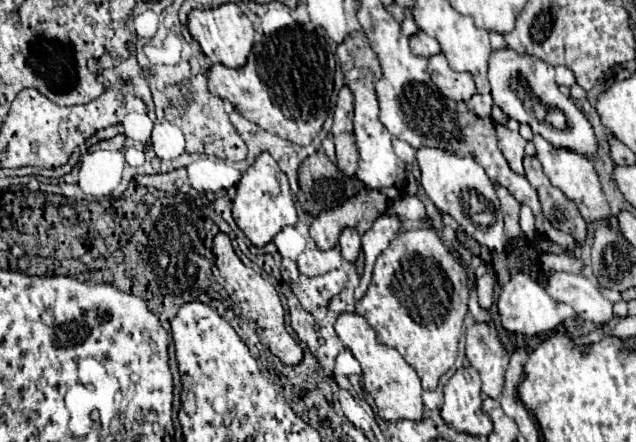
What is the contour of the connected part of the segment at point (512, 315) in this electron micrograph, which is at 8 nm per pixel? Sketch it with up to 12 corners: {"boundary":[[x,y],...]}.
{"boundary":[[527,274],[499,296],[509,332],[539,336],[577,312]]}

